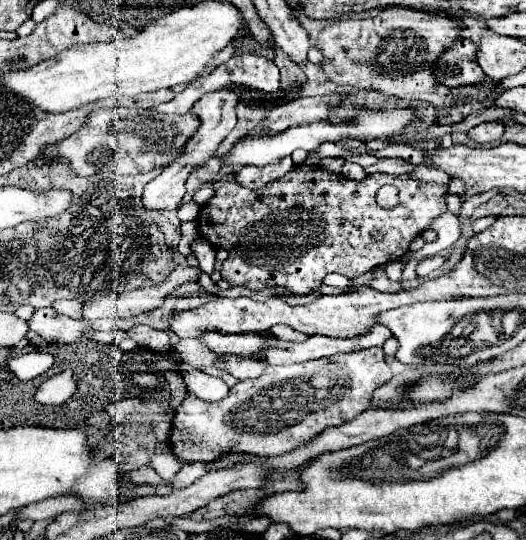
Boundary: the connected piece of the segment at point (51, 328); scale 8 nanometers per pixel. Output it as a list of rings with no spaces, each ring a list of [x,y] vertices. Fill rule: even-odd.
[[[36,309],[34,317],[28,321],[28,327],[38,333],[46,343],[60,345],[76,343],[94,333],[94,327],[90,323],[70,319],[66,315],[56,313],[54,309]]]

